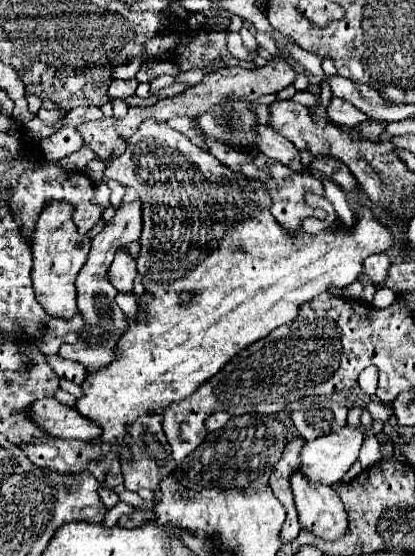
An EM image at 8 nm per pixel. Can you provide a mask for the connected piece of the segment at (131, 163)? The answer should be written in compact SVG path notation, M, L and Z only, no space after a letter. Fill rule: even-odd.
M151 119L139 125L137 133L127 143L127 151L121 157L107 161L105 179L115 179L123 187L131 187L131 189L135 189L139 193L139 199L141 199L141 205L143 205L143 231L141 231L141 239L139 239L141 249L139 249L139 257L137 257L137 273L143 277L143 285L145 285L145 291L143 291L143 295L139 299L141 309L139 309L137 317L135 319L127 319L127 329L123 329L123 333L119 335L119 341L115 341L113 361L109 365L105 365L103 369L97 369L95 373L87 371L87 377L81 383L83 397L77 399L77 403L75 403L75 409L81 415L85 415L95 425L101 425L101 435L97 437L97 441L103 441L105 445L111 445L111 453L107 453L107 461L113 461L113 457L119 457L119 461L131 461L131 453L127 453L127 447L123 445L123 439L127 435L127 427L139 415L143 415L145 411L147 413L163 413L163 409L167 409L167 405L171 405L171 401L181 401L183 397L189 397L191 393L195 393L195 389L199 389L199 385L207 383L215 373L219 373L223 369L223 365L227 365L235 355L239 355L243 349L247 349L247 345L267 337L279 325L287 325L287 323L295 321L297 315L299 315L299 305L315 299L319 293L325 293L331 287L347 287L347 285L351 285L353 281L359 279L365 257L369 257L371 253L385 253L387 249L393 247L393 233L389 233L389 227L381 225L373 217L373 213L369 209L365 209L365 207L359 207L359 215L355 217L353 227L347 227L347 225L343 225L339 221L339 227L323 229L317 235L309 235L301 227L299 233L295 233L295 237L291 237L291 233L287 233L269 215L271 197L267 193L267 185L263 185L261 181L247 181L247 177L243 177L243 173L241 175L239 173L231 173L231 169L221 165L221 161L217 161L217 157L211 157L211 153L201 151L183 133L177 133L167 123L155 123ZM203 175L213 175L215 181L209 181ZM181 293L191 293L191 301L187 305L183 305L183 301L179 301Z

